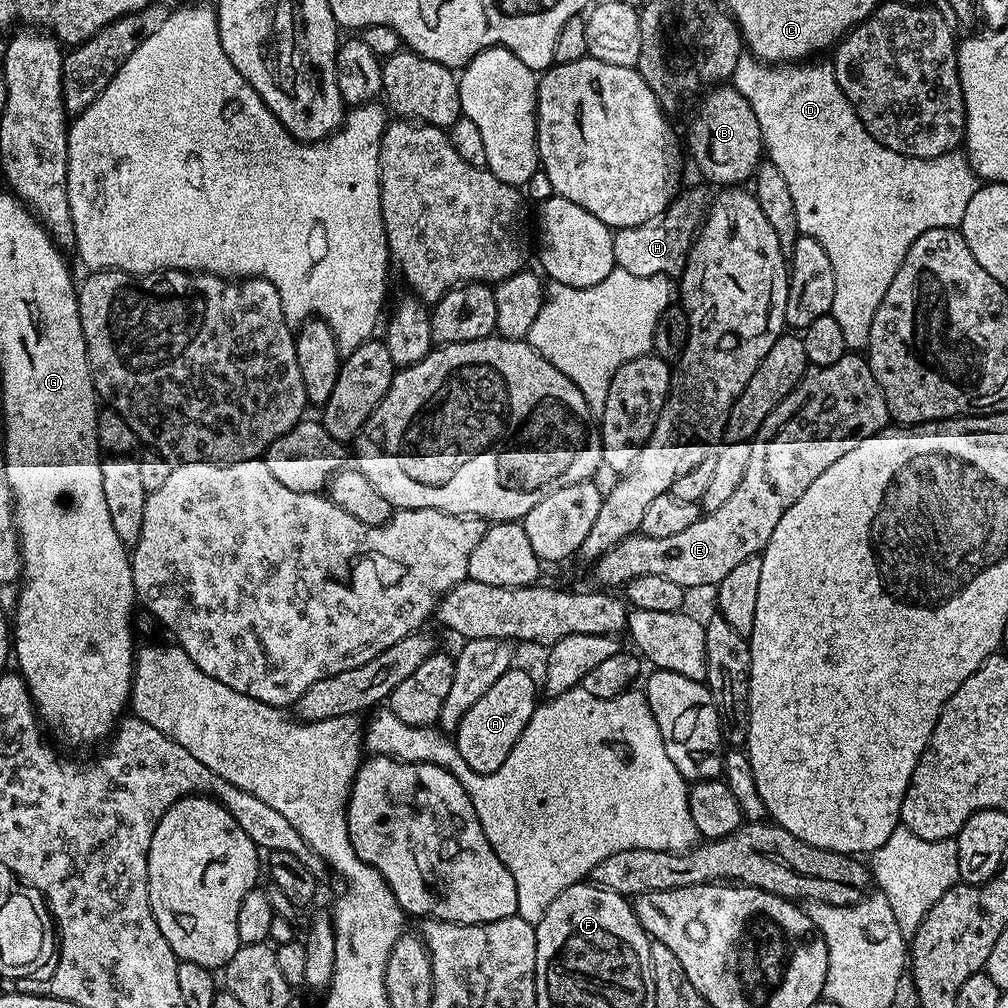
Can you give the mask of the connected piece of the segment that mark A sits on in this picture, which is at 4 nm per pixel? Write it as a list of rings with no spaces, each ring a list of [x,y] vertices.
[[[513,667],[508,669],[501,678],[466,712],[462,722],[454,733],[456,748],[465,759],[472,772],[494,773],[509,757],[514,742],[529,724],[533,711],[536,709],[538,684],[524,670]]]

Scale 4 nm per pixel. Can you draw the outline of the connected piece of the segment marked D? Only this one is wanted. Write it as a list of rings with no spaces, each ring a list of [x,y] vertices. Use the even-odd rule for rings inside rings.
[[[744,54],[734,70],[730,84],[741,92],[742,97],[746,98],[751,109],[754,110],[758,126],[761,127],[761,138],[763,147],[766,149],[767,159],[775,164],[786,178],[786,184],[790,188],[790,195],[794,202],[794,211],[797,215],[799,235],[814,238],[814,242],[818,242],[818,246],[822,246],[822,250],[826,250],[826,258],[830,258],[830,266],[834,270],[834,302],[830,314],[834,318],[834,322],[838,322],[838,326],[842,326],[842,338],[846,338],[846,346],[849,350],[864,350],[868,347],[870,326],[874,322],[874,314],[878,310],[894,274],[898,274],[898,266],[902,266],[902,258],[906,258],[906,250],[910,250],[910,246],[916,241],[918,234],[922,234],[926,230],[934,230],[935,228],[959,229],[962,218],[966,214],[966,206],[970,206],[970,198],[974,198],[976,193],[978,177],[976,171],[969,164],[967,155],[960,150],[947,152],[938,158],[923,160],[913,156],[903,156],[886,146],[882,146],[882,142],[878,142],[865,130],[855,108],[852,107],[852,103],[848,101],[846,94],[842,94],[836,81],[836,71],[832,69],[831,63],[812,63],[816,62],[793,62],[777,66],[765,64],[751,54]]]

